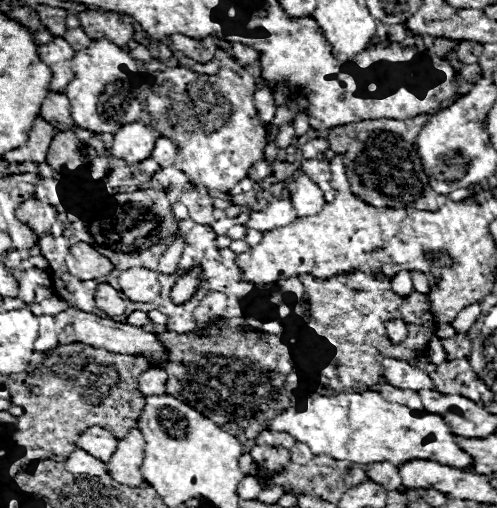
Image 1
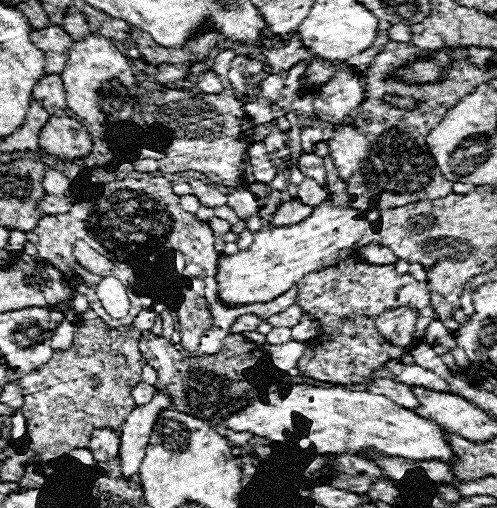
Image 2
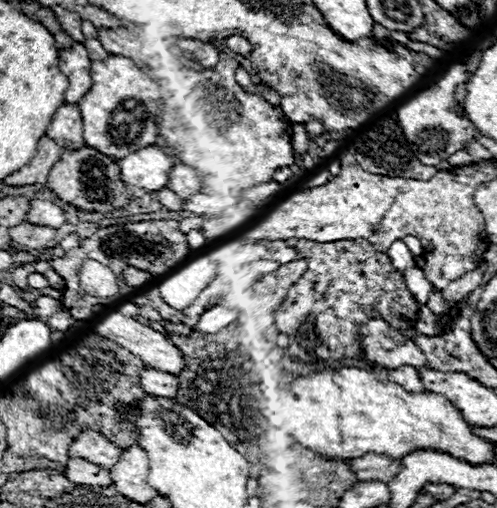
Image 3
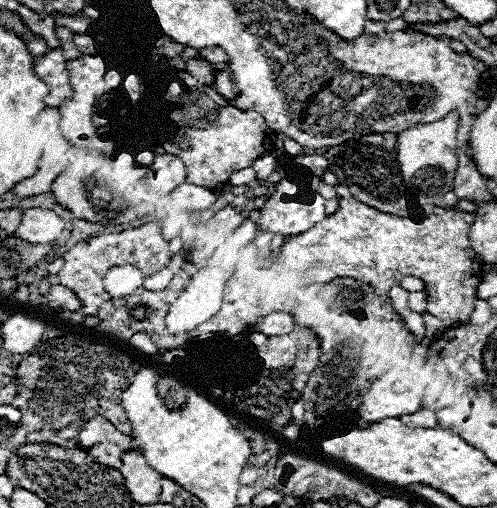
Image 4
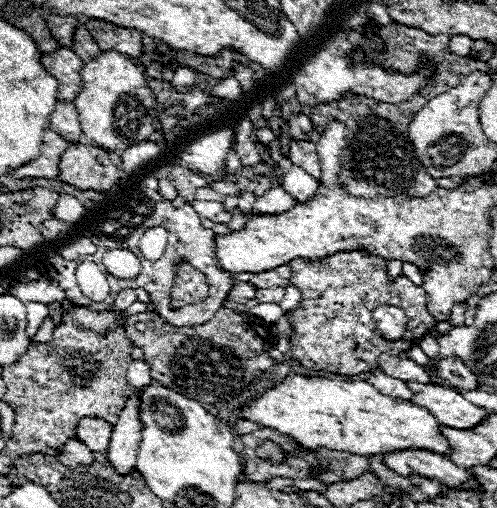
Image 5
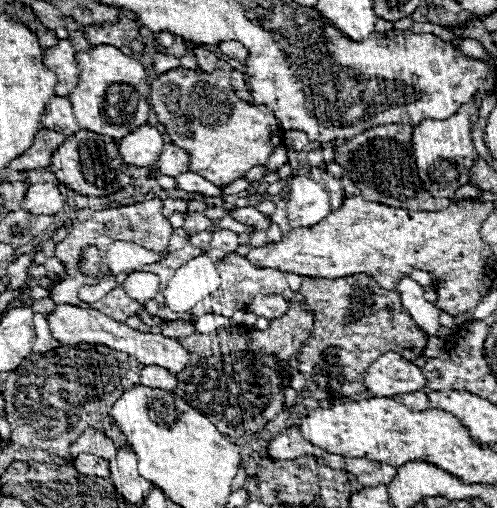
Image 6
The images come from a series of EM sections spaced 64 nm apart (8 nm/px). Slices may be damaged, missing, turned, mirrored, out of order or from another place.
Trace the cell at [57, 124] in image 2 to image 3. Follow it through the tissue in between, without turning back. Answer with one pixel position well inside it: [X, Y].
[86, 180]

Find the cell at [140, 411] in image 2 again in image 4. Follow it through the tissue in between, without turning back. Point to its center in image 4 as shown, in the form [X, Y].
[144, 486]

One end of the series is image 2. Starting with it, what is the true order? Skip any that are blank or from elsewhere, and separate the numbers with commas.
2, 5, 1, 3, 6, 4

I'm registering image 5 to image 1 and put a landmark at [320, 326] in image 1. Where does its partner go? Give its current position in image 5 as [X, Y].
[310, 313]

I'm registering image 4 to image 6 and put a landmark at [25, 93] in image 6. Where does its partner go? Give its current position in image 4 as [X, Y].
[11, 104]

